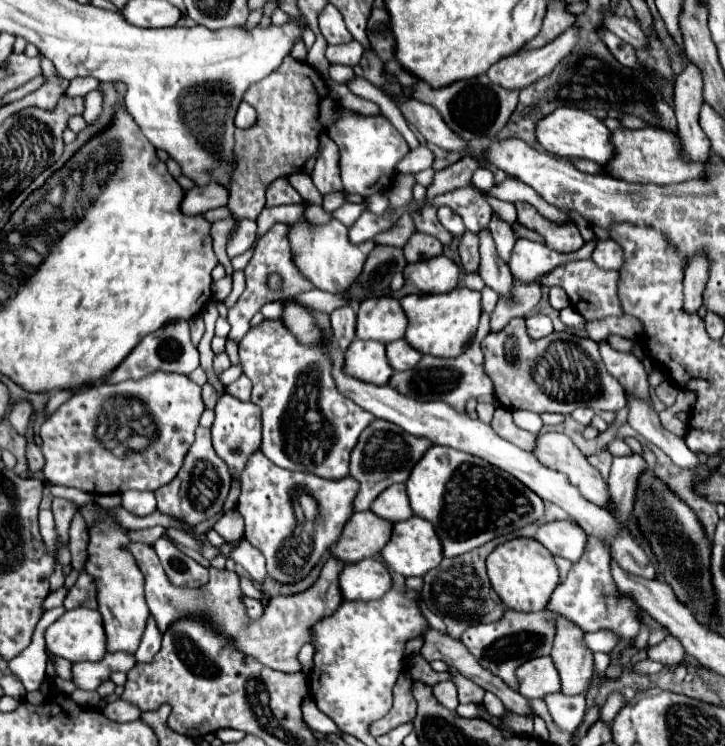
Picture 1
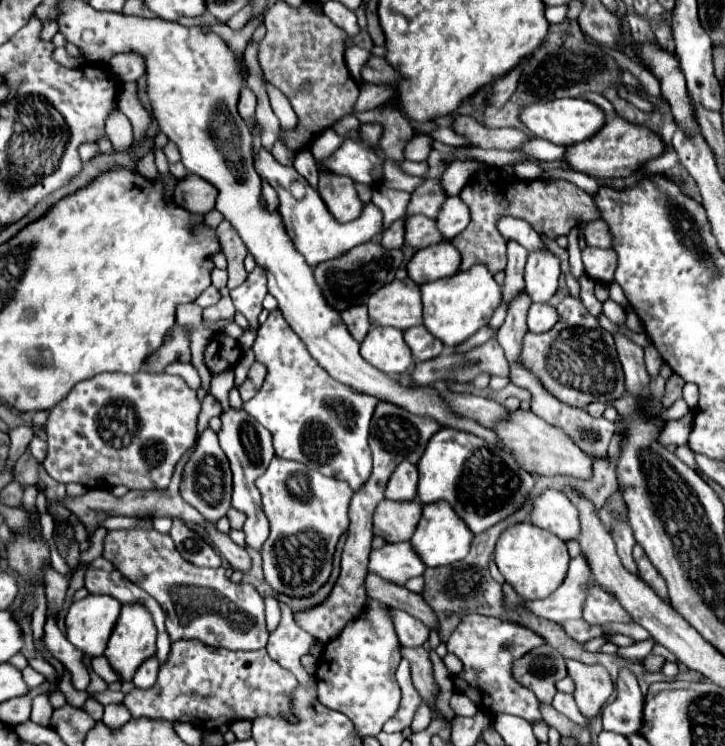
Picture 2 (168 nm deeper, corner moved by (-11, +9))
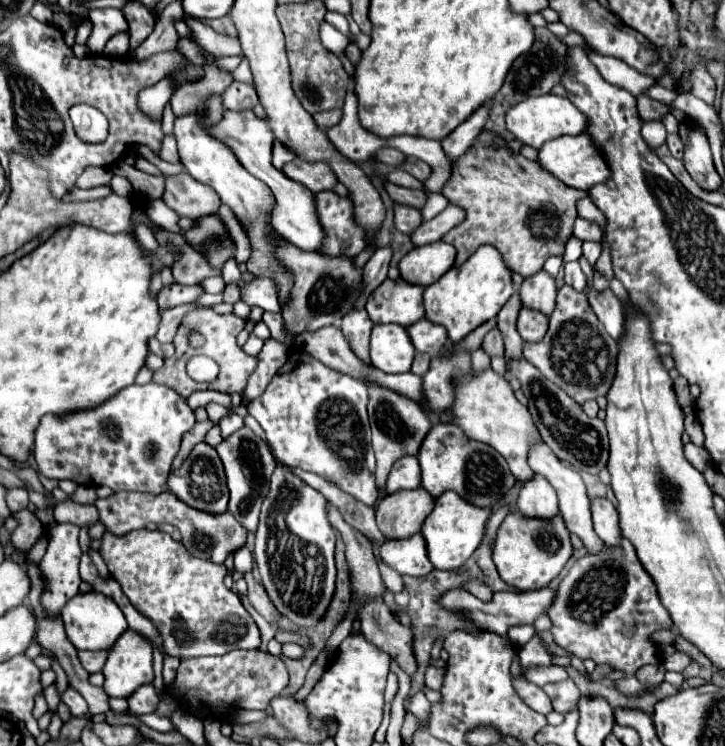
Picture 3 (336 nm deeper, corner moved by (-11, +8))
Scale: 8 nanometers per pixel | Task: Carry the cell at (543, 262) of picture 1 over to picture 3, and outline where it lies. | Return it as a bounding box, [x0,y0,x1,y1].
[519,271,557,315]

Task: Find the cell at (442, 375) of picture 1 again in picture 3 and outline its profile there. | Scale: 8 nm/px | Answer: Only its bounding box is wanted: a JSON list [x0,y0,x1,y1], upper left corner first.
[483,327,503,357]

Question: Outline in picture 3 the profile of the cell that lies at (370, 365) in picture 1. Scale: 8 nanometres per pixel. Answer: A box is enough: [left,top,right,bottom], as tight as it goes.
[371,323,415,373]

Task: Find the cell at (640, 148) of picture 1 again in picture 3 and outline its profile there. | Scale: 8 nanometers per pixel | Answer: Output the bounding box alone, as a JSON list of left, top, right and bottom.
[537,133,611,191]

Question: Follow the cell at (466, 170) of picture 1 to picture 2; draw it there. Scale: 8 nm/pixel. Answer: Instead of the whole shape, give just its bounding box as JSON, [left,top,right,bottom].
[407,176,447,220]

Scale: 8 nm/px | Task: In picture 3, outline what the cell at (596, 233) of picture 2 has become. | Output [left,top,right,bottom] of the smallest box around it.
[573,217,603,241]

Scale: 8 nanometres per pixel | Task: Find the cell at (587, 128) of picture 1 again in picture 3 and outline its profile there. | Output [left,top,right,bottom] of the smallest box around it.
[505,93,585,149]

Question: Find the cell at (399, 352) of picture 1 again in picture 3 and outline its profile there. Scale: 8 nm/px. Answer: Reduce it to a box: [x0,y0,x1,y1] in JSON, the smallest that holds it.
[407,319,447,357]

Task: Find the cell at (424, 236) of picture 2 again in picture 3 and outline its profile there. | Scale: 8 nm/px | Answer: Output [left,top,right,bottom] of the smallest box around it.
[393,205,421,235]

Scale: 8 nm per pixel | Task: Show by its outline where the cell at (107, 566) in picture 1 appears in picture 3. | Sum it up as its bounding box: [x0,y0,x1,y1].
[103,629,153,699]

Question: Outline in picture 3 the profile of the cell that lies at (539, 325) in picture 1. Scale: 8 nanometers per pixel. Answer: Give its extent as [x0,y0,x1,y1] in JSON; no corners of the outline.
[517,309,549,341]

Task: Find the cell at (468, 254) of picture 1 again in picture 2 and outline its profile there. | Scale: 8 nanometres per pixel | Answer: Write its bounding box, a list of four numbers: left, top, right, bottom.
[451,168,599,274]

